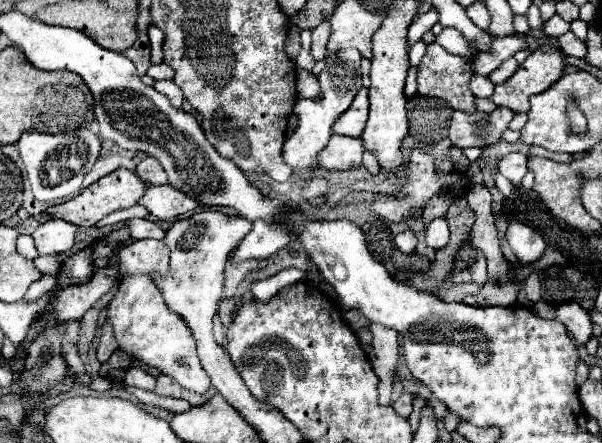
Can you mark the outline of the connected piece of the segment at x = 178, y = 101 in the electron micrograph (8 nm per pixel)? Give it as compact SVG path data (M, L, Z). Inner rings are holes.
M156 81L154 89L156 89L156 91L160 91L160 93L164 93L164 95L170 99L170 103L172 103L176 109L178 109L178 107L182 107L184 95L182 95L180 87L178 87L174 81Z

